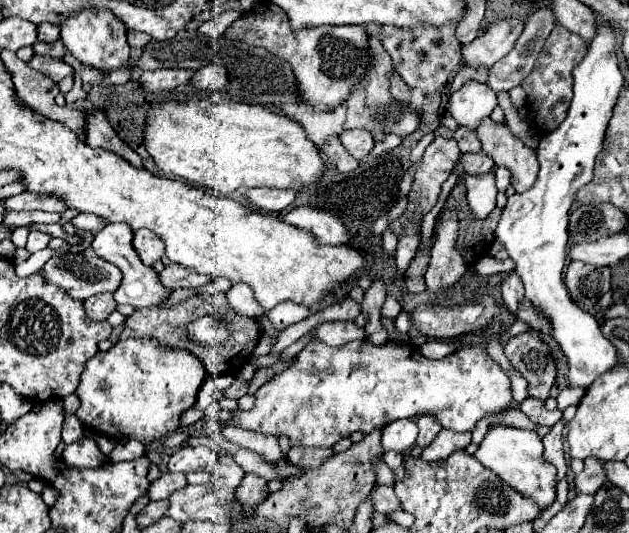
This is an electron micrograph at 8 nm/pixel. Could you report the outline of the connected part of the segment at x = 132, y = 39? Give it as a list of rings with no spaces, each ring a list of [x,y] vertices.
[[[129,31],[127,37],[129,37],[129,45],[131,45],[131,49],[135,49],[135,51],[141,51],[141,49],[145,47],[145,43],[151,41],[149,35],[143,35],[143,33],[137,33],[137,31]]]

